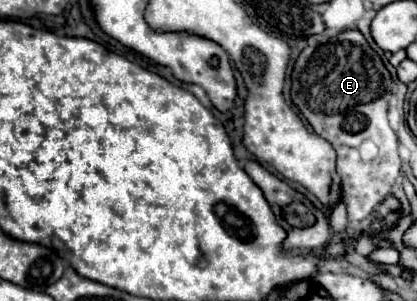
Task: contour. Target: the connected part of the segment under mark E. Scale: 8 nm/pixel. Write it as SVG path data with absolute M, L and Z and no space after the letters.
M347 30L323 44L309 44L301 50L291 74L291 100L313 126L315 134L329 140L337 152L337 174L343 184L343 202L347 204L349 224L347 236L355 236L357 222L379 204L401 174L401 158L397 154L397 134L387 122L387 100L391 96L391 74L381 58L373 52L361 32Z

